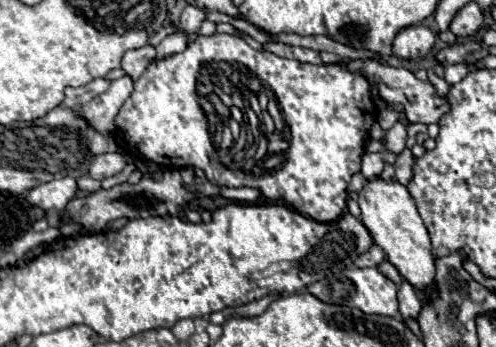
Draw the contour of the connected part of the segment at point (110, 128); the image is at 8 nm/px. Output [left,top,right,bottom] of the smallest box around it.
[79,76,133,136]

